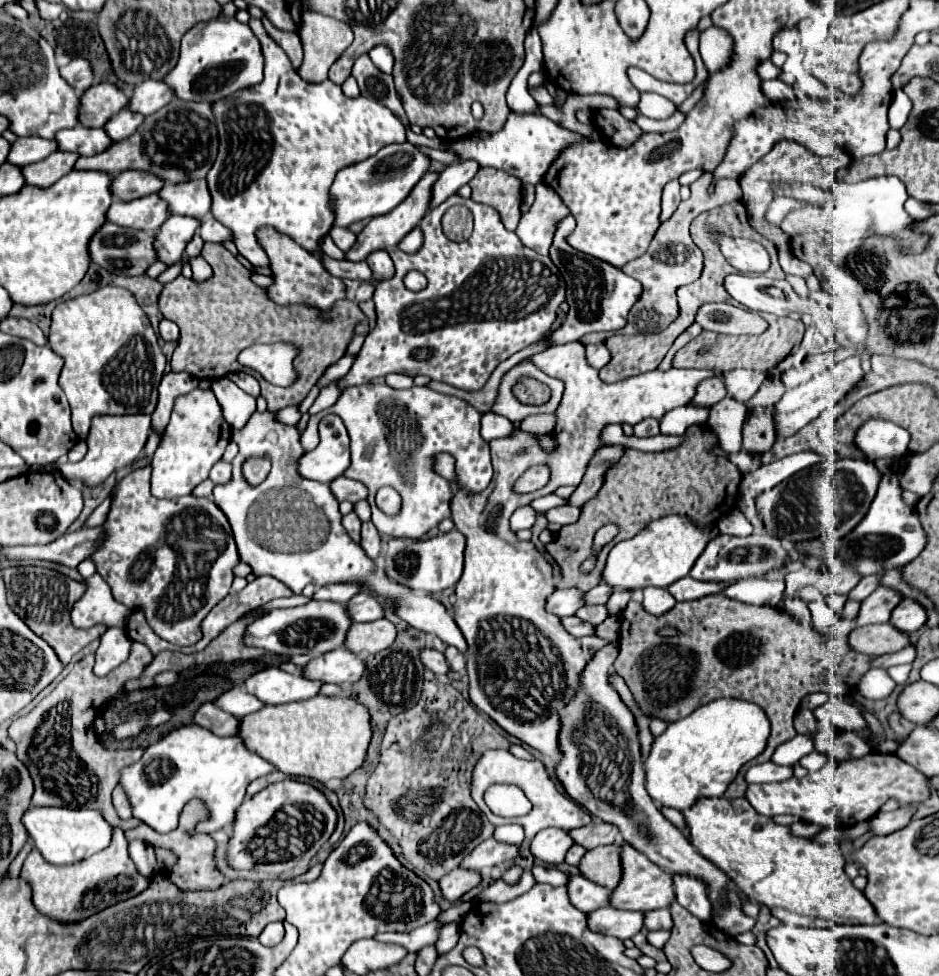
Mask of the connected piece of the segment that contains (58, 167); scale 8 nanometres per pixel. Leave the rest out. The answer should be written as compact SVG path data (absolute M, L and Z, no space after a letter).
M51 153L39 163L25 165L21 171L25 173L25 185L33 187L51 187L55 181L59 181L63 175L67 175L73 169L73 163L77 161L77 153Z

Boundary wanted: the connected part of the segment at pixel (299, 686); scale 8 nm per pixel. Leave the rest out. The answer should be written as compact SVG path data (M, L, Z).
M267 667L253 673L245 683L245 691L255 695L265 705L281 705L291 701L303 701L317 695L321 683L309 681L299 675L283 673L277 667Z

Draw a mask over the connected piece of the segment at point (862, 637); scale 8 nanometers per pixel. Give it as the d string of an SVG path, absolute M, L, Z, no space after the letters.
M881 623L881 625L865 625L865 627L853 629L847 637L847 643L857 653L877 657L877 655L899 651L909 643L909 639L905 633L897 631L893 625Z

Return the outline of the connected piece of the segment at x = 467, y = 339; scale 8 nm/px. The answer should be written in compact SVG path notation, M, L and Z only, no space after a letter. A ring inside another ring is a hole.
M451 195L449 201L441 203L437 209L429 211L423 217L421 229L425 235L425 243L417 253L405 253L401 249L389 251L395 263L395 275L375 285L373 303L377 309L377 325L367 335L349 373L339 379L337 385L341 391L353 385L369 383L389 373L405 373L413 377L413 369L415 375L427 375L457 389L479 391L501 361L509 359L513 353L525 349L527 345L541 341L555 323L557 307L565 301L565 281L561 273L549 257L533 253L533 249L521 245L521 239L503 227L499 213L493 207L475 203L471 199L461 199L459 195ZM453 205L467 205L475 217L473 235L463 243L447 239L441 231L441 217ZM413 269L421 271L427 277L427 287L423 291L409 291L403 285L403 277ZM415 347L431 347L433 357L427 361L415 361L411 357L411 351Z

